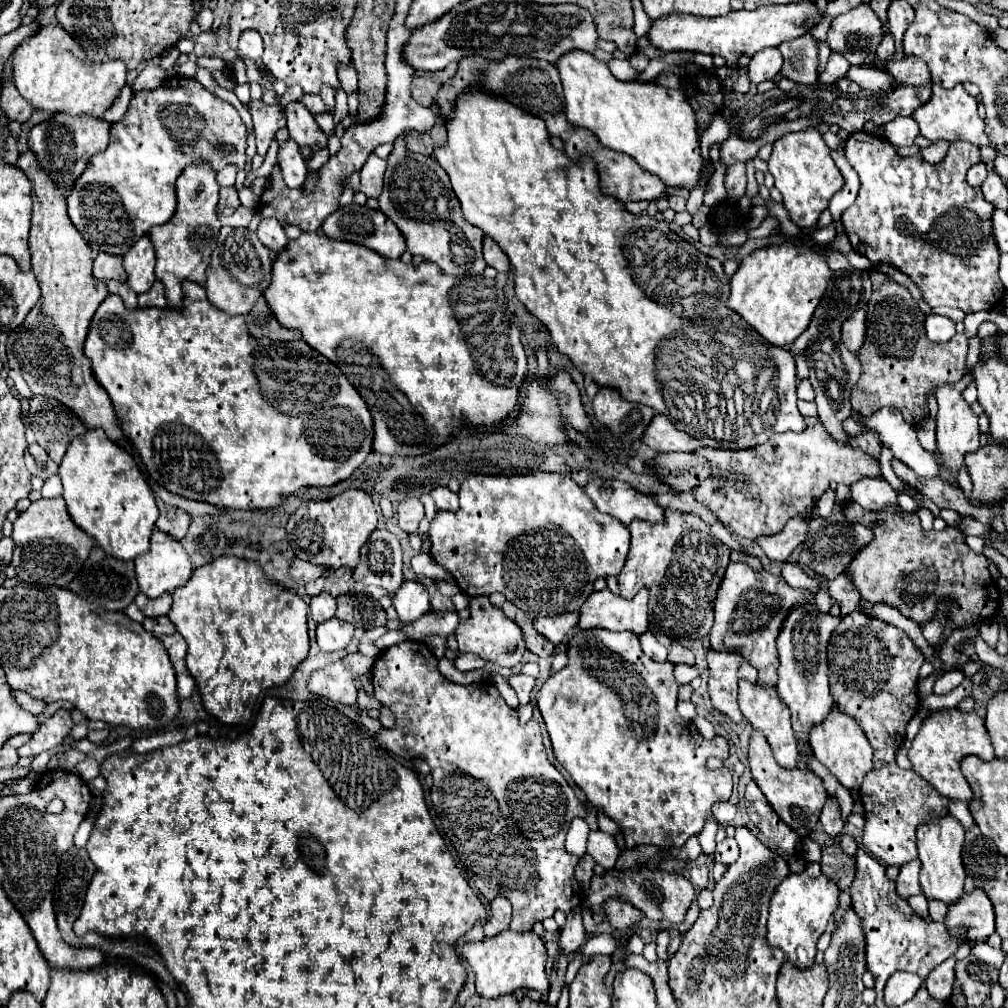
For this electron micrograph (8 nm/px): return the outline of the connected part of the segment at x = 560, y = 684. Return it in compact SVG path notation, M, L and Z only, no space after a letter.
M574 629L574 637L570 639L570 645L568 645L568 665L550 675L546 679L546 683L542 685L542 689L538 691L536 695L536 701L538 701L538 709L544 717L544 723L548 727L548 735L550 735L550 741L552 741L552 747L554 747L554 755L556 759L566 767L566 771L570 773L570 777L574 779L574 783L586 793L588 801L604 815L608 815L612 821L618 823L618 827L622 829L622 835L624 835L624 841L626 841L626 847L632 849L632 847L638 847L638 845L658 845L658 847L682 847L686 843L688 837L692 835L698 835L708 819L708 815L712 813L712 805L714 803L726 803L730 799L730 793L732 793L732 775L726 771L726 769L718 769L718 771L708 771L706 769L706 761L708 757L719 758L725 761L729 757L729 745L728 741L724 737L714 737L712 741L706 741L702 739L696 729L694 729L694 735L686 733L686 723L682 721L682 717L678 715L676 711L676 703L678 703L678 685L676 685L676 679L674 679L674 663L670 661L664 661L664 663L656 663L654 659L650 659L642 647L640 647L640 639L636 637L636 633L628 633L628 631L622 631L622 633L612 633L608 629Z

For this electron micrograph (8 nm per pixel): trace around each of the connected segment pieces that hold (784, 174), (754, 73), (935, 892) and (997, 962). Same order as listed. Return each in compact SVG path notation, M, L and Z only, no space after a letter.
M816 127L788 133L780 137L780 141L774 141L774 151L768 159L768 171L774 175L776 189L784 197L784 207L798 227L816 225L820 213L828 207L830 197L844 185L844 179L830 157L830 149Z
M778 47L764 49L764 51L756 53L750 59L750 63L748 63L748 77L754 83L762 83L762 81L774 79L776 73L780 71L782 63L784 63L784 57L780 57Z
M944 813L944 817L936 817L936 821L924 821L920 829L916 829L916 845L918 857L922 861L920 869L920 885L928 899L940 899L946 905L956 903L964 895L964 865L962 865L962 845L964 845L964 827L960 821Z
M988 943L974 945L972 947L972 955L976 955L980 961L984 961L984 963L988 963L988 965L992 965L998 970L1002 966L1002 961L1004 961L1004 951L1002 949L994 949Z

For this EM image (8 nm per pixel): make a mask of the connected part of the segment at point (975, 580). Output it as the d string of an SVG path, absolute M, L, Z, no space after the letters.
M850 501L844 505L844 515L848 521L864 523L874 531L874 541L866 545L846 569L864 599L892 605L918 623L936 617L938 601L952 601L956 603L956 627L974 625L992 617L994 613L982 613L982 607L990 601L994 601L994 609L998 609L1000 595L996 597L998 589L988 571L988 559L972 553L954 527L922 531L918 515L902 511L898 505L872 513Z

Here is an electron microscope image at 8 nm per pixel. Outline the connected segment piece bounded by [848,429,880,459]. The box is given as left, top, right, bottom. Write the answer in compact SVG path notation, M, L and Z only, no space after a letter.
M864 429L860 435L850 435L850 437L848 437L848 445L860 447L860 449L864 449L868 455L872 455L872 457L878 459L880 443L878 443L876 433L868 433L868 429Z

